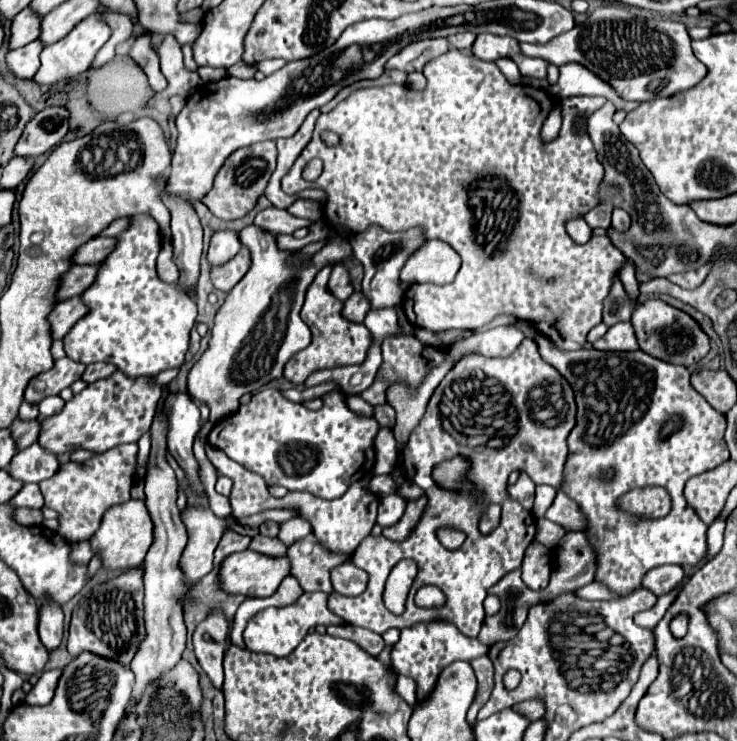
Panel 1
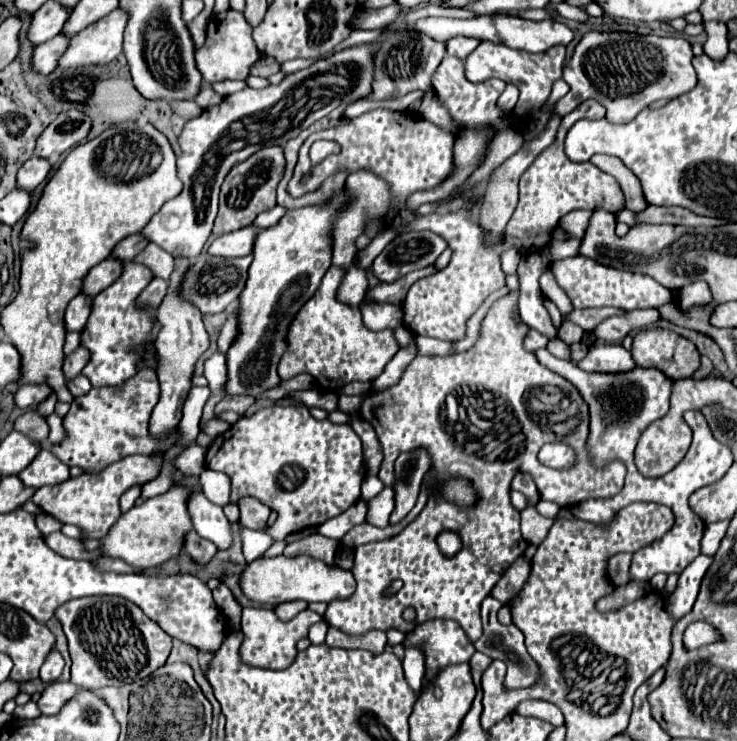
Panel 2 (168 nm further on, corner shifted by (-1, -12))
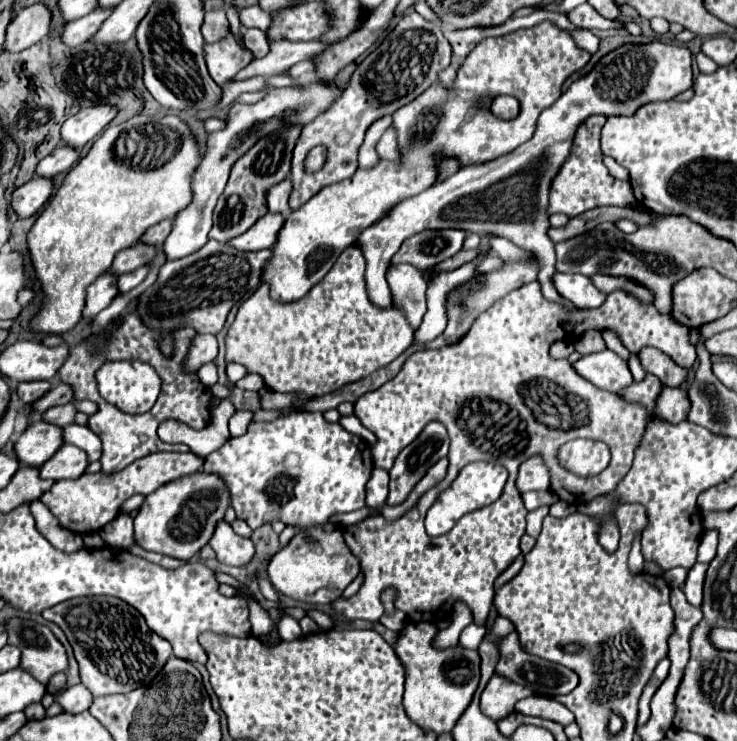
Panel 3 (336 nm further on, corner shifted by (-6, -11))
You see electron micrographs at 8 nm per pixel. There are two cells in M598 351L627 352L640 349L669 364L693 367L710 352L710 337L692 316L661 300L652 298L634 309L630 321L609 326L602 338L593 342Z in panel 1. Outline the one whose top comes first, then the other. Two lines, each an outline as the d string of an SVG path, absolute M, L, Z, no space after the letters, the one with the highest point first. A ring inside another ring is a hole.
M652 298L634 309L631 320L639 349L669 364L693 367L710 352L710 337L692 316L661 300Z
M629 321L609 326L606 334L593 345L598 351L627 352L639 349L634 328Z

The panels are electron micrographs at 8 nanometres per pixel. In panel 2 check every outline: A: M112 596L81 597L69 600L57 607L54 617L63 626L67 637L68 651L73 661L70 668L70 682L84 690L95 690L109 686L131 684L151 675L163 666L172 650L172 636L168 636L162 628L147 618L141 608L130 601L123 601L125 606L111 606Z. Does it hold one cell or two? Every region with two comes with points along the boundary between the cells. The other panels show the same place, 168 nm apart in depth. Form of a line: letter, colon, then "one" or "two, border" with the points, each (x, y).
A: one

